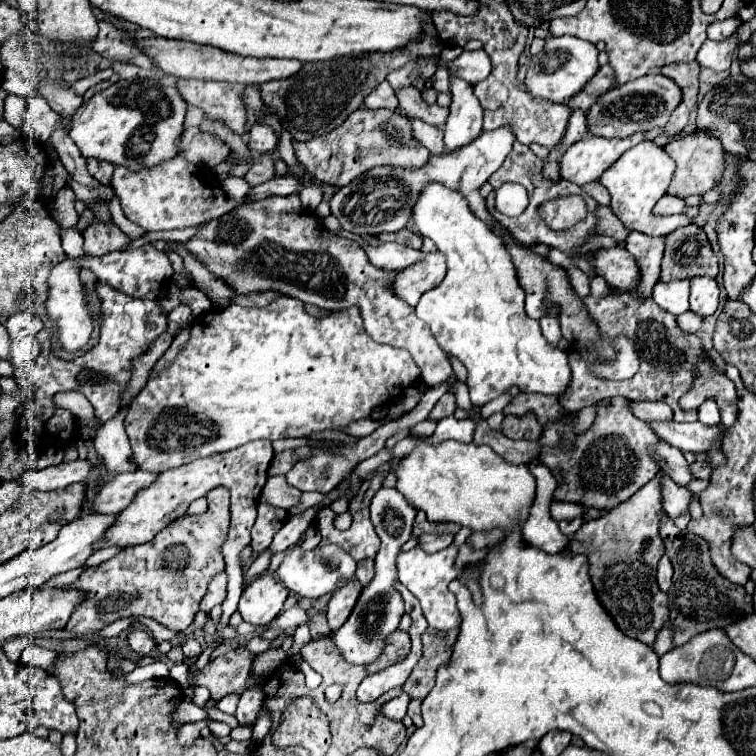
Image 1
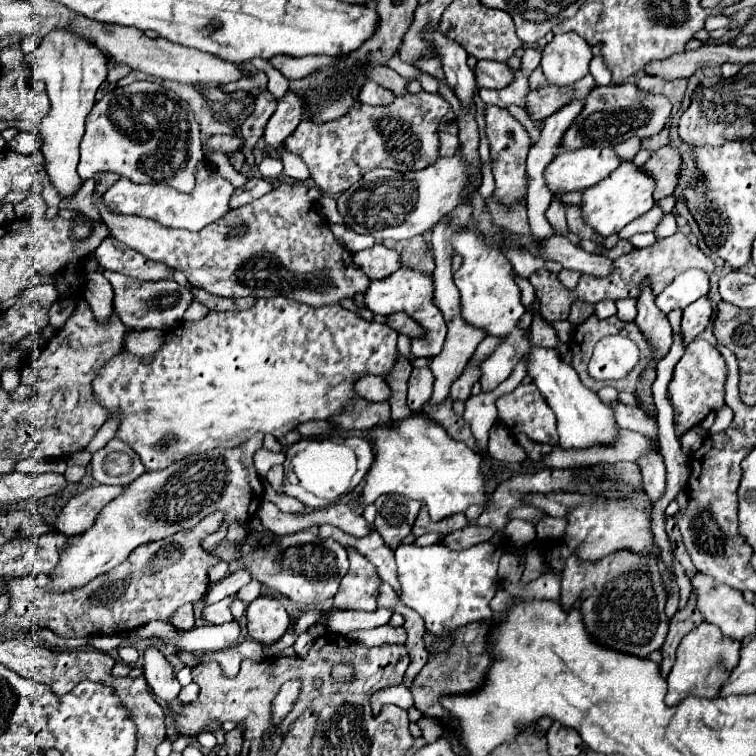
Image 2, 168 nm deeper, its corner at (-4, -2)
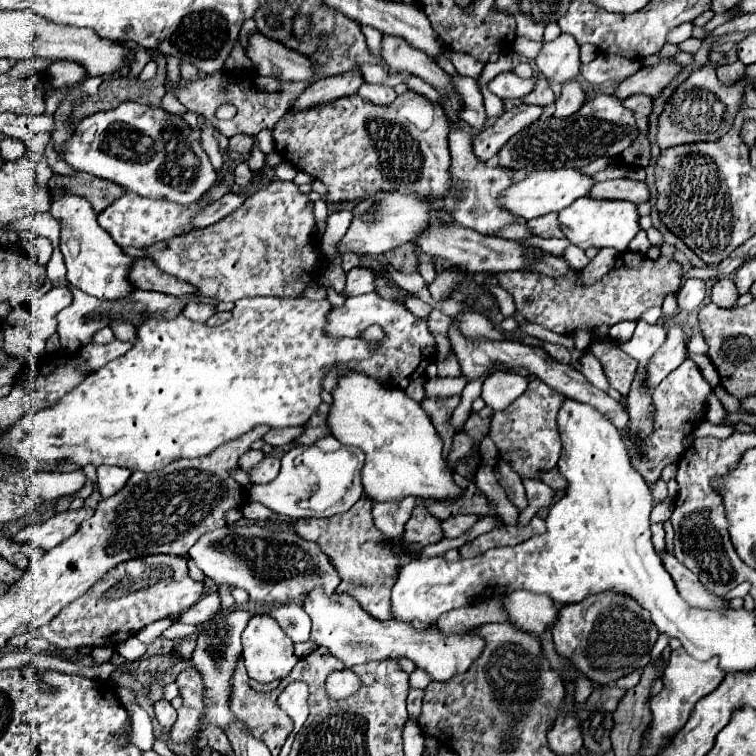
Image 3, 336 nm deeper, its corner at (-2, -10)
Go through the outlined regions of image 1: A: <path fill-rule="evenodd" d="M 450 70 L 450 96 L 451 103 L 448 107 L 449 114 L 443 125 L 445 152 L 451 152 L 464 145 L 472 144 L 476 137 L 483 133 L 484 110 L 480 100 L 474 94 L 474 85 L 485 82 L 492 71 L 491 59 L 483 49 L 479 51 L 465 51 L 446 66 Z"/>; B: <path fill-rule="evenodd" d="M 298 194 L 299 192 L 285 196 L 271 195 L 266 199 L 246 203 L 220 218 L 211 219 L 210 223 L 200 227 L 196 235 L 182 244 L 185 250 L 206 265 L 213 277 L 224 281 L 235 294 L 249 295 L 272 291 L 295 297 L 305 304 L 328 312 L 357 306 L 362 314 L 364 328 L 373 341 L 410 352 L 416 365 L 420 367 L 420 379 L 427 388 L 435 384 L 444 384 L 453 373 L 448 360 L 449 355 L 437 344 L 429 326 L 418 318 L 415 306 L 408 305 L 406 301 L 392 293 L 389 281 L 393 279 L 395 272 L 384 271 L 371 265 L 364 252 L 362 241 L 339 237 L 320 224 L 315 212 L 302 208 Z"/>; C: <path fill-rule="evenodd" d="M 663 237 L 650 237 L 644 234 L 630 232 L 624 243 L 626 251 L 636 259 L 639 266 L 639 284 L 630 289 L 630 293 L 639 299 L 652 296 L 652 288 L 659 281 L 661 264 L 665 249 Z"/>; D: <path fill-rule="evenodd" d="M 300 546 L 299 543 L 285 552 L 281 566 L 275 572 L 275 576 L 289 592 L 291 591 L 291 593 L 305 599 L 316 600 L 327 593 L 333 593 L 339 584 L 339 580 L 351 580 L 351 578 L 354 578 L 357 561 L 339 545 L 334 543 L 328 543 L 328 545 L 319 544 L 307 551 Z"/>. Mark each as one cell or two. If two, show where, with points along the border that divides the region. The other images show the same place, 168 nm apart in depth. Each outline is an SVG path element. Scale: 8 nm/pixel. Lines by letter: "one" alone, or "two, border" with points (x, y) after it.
A: two, border (450, 72), (462, 78), (473, 85)
B: one
C: one
D: one

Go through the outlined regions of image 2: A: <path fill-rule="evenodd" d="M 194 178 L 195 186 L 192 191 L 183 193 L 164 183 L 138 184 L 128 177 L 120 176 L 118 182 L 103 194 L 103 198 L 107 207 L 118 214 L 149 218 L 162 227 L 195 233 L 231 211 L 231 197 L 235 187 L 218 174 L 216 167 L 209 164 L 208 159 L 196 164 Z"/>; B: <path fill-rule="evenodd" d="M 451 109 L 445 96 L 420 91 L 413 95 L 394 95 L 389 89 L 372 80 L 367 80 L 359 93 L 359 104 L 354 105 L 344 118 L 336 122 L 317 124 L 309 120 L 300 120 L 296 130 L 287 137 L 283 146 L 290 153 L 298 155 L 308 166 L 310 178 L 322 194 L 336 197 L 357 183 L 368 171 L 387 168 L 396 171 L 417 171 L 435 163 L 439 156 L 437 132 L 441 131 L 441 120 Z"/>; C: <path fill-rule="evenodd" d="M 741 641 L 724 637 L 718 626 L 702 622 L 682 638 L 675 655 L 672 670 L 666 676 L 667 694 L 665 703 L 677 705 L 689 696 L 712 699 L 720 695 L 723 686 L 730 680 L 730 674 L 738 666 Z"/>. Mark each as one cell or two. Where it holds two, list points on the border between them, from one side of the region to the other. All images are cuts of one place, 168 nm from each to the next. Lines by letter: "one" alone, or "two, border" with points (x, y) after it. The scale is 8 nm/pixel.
A: one
B: two, border (396, 95), (389, 104), (372, 105), (359, 102)
C: one

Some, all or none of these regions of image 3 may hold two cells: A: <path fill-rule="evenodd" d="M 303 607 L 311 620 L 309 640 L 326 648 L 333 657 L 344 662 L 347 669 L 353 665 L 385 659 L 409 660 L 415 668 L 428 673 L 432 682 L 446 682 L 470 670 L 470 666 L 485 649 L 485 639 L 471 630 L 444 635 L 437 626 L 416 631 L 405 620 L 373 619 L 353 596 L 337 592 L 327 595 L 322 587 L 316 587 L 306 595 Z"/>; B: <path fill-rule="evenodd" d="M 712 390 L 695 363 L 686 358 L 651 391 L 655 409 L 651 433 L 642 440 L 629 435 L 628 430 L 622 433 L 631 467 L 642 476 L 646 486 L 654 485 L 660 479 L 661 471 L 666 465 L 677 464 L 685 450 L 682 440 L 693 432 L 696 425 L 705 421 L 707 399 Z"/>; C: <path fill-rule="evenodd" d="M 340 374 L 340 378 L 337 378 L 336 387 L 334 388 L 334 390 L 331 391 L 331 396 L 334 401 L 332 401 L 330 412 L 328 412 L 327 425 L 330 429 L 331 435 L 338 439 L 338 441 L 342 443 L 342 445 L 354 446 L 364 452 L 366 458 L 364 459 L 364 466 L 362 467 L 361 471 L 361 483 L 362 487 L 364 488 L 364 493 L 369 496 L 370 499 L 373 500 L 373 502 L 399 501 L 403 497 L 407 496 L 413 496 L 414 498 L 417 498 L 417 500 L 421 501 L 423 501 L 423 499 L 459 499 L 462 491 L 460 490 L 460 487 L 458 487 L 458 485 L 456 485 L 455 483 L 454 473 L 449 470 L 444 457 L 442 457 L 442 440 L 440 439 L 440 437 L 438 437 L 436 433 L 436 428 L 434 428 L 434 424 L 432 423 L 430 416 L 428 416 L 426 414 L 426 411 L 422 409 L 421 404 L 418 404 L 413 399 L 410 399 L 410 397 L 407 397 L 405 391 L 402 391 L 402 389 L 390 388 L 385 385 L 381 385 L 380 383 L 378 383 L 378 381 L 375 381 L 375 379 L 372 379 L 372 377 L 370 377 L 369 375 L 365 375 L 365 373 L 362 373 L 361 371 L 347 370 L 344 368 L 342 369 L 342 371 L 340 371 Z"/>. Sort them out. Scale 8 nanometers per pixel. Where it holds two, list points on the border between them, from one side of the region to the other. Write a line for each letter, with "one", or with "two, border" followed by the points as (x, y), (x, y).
A: one
B: one
C: one

